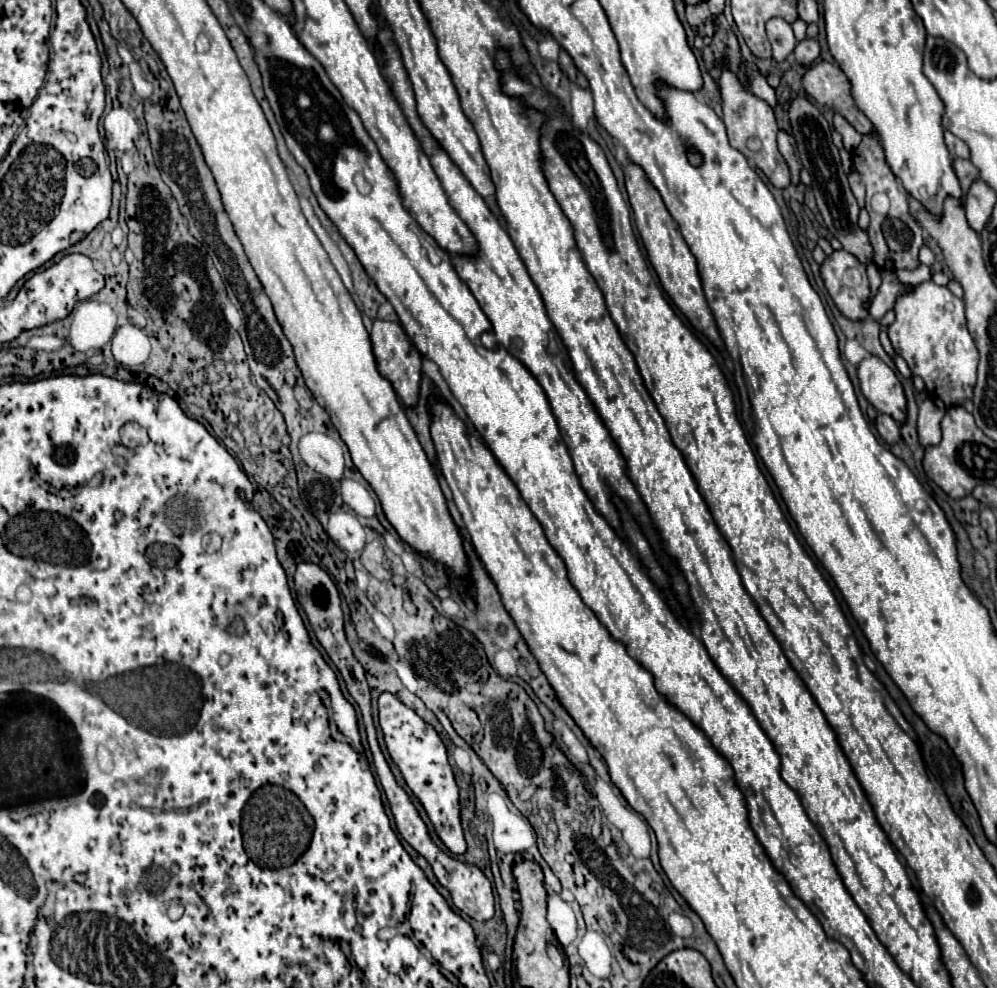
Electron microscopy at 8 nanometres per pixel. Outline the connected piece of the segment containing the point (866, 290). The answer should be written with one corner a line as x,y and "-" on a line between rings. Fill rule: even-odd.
834,250
820,266
820,276
842,316
850,320
866,320
870,316
864,308
870,300
870,286
862,262
844,250

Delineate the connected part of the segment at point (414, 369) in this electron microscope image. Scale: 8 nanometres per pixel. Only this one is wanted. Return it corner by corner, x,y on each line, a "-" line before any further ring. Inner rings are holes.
374,320
370,338
372,338
374,354
376,354
382,376
392,382
402,404
412,406
412,402
416,402
416,398
418,398
418,388
420,388
420,380
422,380
422,354
410,344
406,332
402,330
402,326
398,322

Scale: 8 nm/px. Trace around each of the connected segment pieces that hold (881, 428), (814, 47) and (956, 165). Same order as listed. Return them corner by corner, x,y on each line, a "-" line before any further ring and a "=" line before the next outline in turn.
878,414
876,430
882,436
882,440
888,444
896,444
900,440
900,426
886,414
=
810,38
804,40
804,42
800,42
796,46
796,50
794,50
794,56
796,56
798,64
802,64
802,66
812,64
818,58
818,54
820,54
820,46
818,46
816,40
810,40
=
954,158
952,160
952,168
960,180
960,186
962,186
962,194
966,196
970,184
978,178
978,170
976,166
970,162
970,160
962,160
962,158

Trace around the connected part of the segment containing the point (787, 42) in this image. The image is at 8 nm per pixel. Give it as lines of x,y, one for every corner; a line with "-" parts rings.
772,18
772,20
768,20
766,32
768,32
768,40
772,44
772,60
774,62
786,60
796,46
792,26
788,22
784,22
782,18

